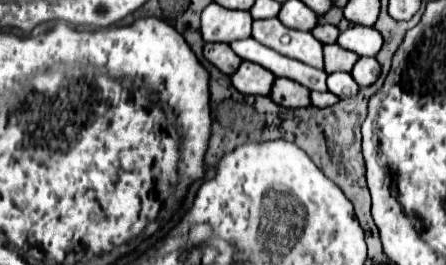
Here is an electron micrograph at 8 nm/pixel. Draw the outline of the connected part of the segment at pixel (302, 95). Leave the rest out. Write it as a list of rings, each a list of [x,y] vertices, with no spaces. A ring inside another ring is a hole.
[[[277,78],[271,90],[271,100],[275,100],[275,104],[287,106],[287,108],[307,108],[311,106],[309,100],[309,90],[303,88],[301,84],[295,84],[293,80],[283,80]]]

